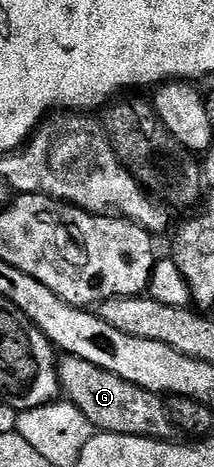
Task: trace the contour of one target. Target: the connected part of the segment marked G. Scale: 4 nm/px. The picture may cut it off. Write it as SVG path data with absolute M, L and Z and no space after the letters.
M63 356L58 363L58 383L61 396L75 405L94 424L95 430L155 439L171 436L170 416L163 398L120 379L120 375L112 375L112 371L92 367L92 363L84 363L84 359Z

